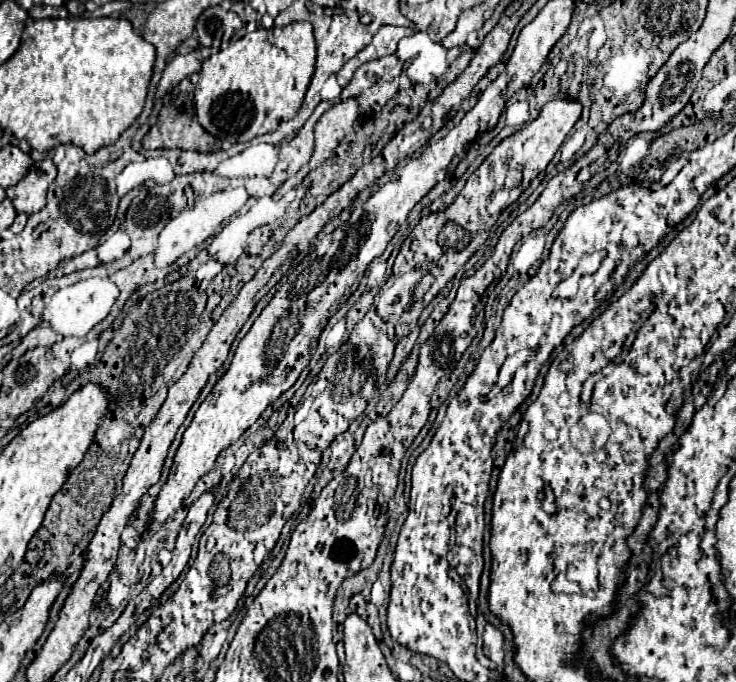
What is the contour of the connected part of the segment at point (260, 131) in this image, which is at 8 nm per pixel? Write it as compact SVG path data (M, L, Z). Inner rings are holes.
M291 22L291 24L283 26L283 28L275 28L275 26L273 26L273 28L269 28L269 30L259 28L259 30L251 32L251 34L245 34L241 40L233 42L233 44L231 44L229 48L225 48L225 50L219 50L217 54L211 54L211 56L203 62L203 68L201 68L201 72L199 72L199 82L195 84L195 110L197 110L197 120L199 120L199 124L201 124L211 136L215 136L215 138L219 138L219 140L227 140L227 142L249 142L249 140L253 140L253 138L257 138L257 136L263 136L263 134L275 130L275 128L279 126L279 122L291 120L291 118L297 114L297 110L299 110L299 106L301 106L301 102L303 102L303 96L305 96L305 92L307 92L309 80L311 80L311 76L313 76L313 70L315 70L315 38L313 38L313 26L311 26L309 22Z

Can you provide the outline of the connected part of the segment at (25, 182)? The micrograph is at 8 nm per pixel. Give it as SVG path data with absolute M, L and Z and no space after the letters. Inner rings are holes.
M45 158L43 162L35 164L19 184L7 188L7 198L11 198L17 212L33 214L45 206L45 196L49 184L55 180L57 168L53 160Z

